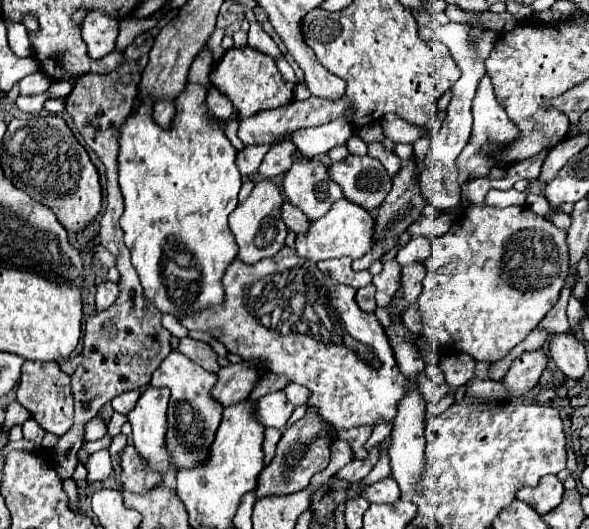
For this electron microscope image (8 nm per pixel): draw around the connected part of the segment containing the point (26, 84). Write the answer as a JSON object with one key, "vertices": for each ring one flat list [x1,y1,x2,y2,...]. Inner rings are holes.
{"vertices":[[37,71,33,75,27,75,27,77,23,77,19,81,19,89,21,89,23,95,39,95,39,93,45,93,49,89,49,85,51,85,51,79,45,73,41,73,41,71]]}

